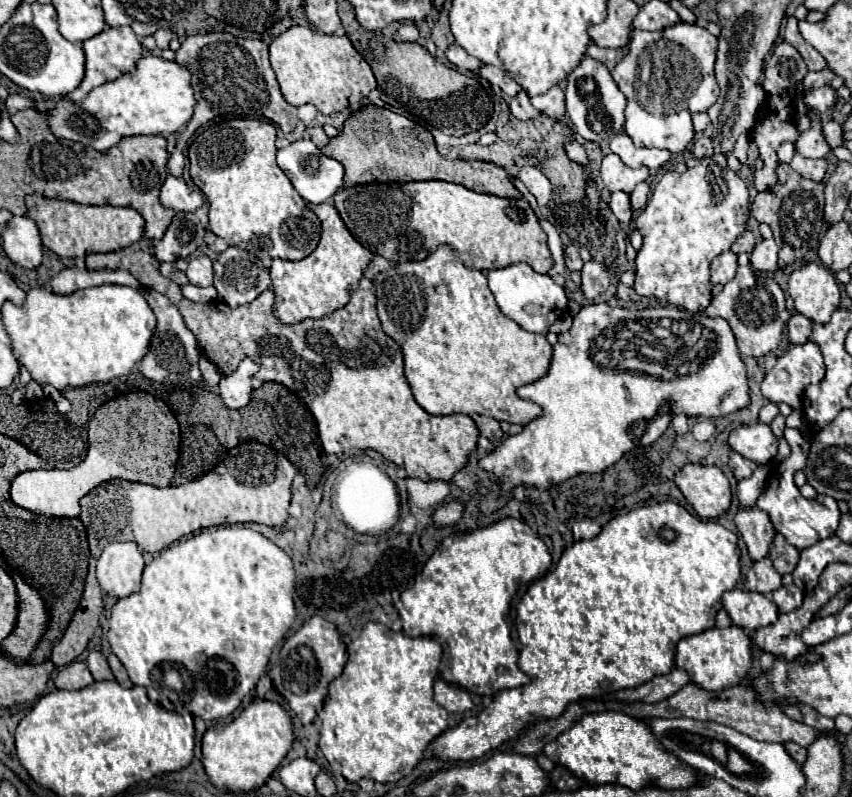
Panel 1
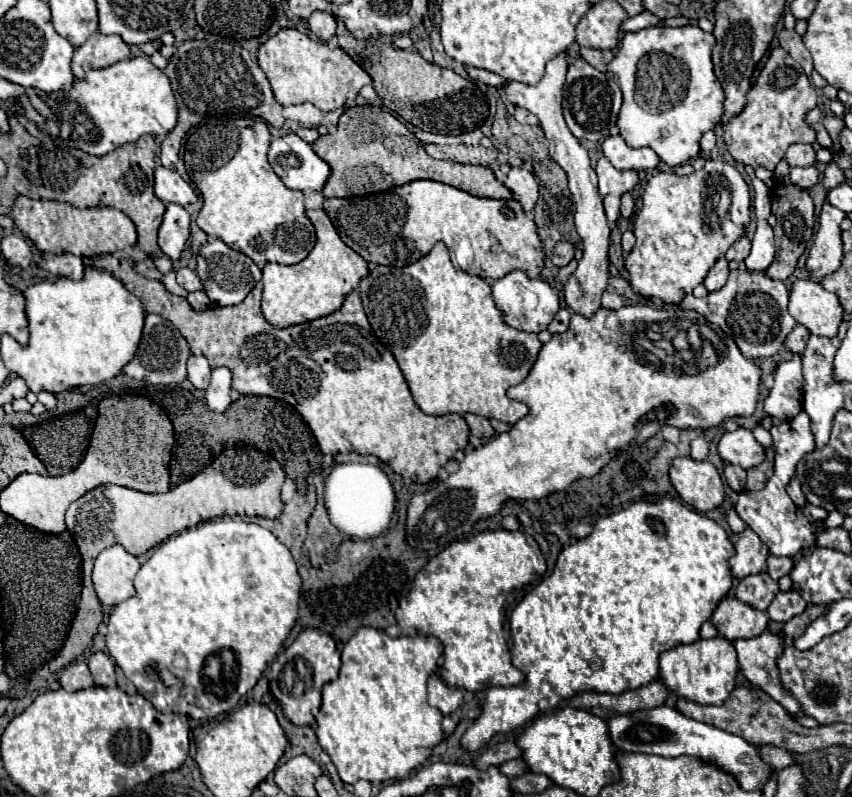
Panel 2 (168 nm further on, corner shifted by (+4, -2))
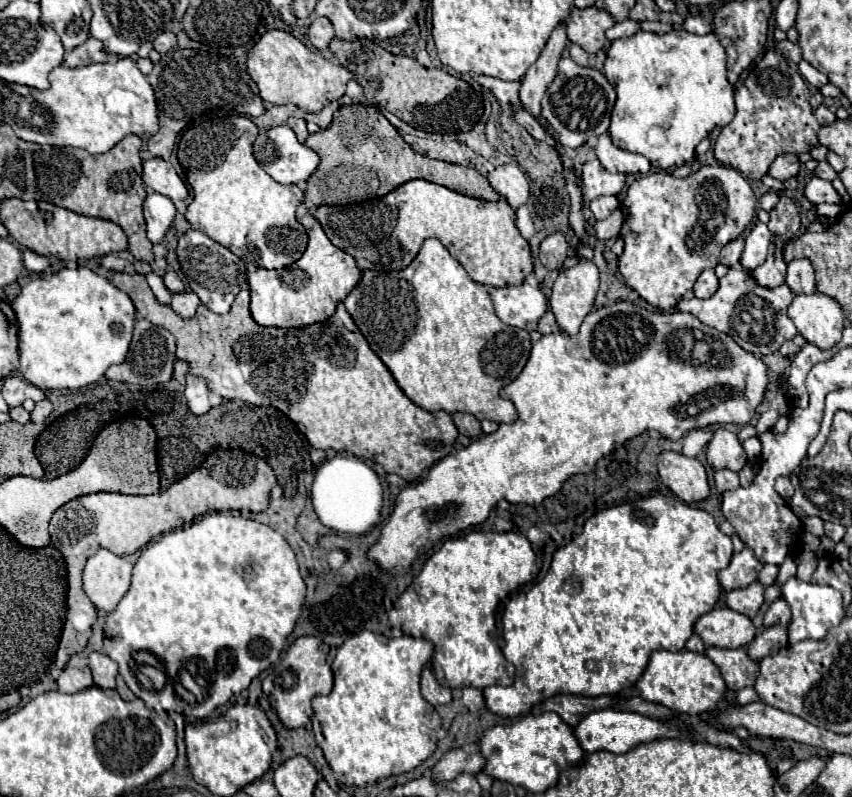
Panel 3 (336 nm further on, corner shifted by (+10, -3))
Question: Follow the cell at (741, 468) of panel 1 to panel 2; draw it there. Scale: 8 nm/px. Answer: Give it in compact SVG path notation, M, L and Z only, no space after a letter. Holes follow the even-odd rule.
M727 464L725 470L723 470L723 476L725 476L727 484L731 486L731 490L735 490L735 492L745 490L745 478L747 478L747 474L745 474L745 470L741 466Z

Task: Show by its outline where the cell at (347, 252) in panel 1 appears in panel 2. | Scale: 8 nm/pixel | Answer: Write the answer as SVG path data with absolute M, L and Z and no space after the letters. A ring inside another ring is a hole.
M307 210L307 216L317 232L317 244L311 250L311 254L303 262L293 266L265 264L263 268L261 310L265 320L275 328L303 324L337 312L345 296L351 290L355 290L369 272L367 262L357 252L353 252L347 244L343 244L325 210Z

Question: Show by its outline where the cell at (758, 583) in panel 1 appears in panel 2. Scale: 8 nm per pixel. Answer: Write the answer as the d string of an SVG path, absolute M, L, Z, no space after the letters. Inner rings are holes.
M761 572L761 574L753 574L753 576L739 580L735 598L757 610L767 610L767 606L777 596L777 592L779 592L777 582L771 580L767 572Z

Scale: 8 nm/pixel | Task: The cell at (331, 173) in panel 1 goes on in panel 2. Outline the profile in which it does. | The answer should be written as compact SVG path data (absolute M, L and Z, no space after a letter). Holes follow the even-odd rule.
M297 134L275 138L269 148L269 164L291 190L321 192L331 170L311 146Z

